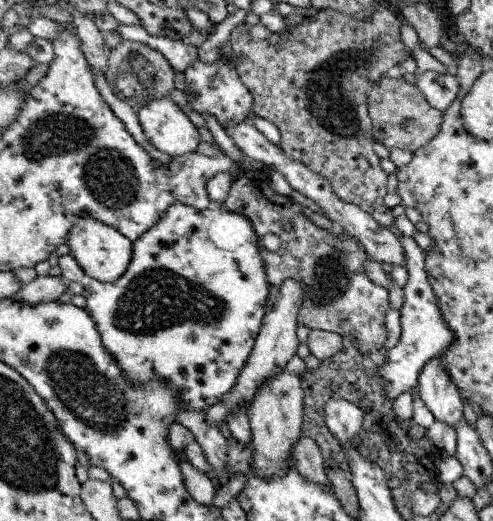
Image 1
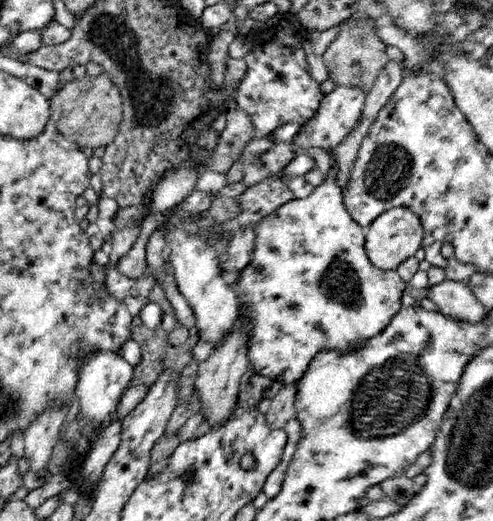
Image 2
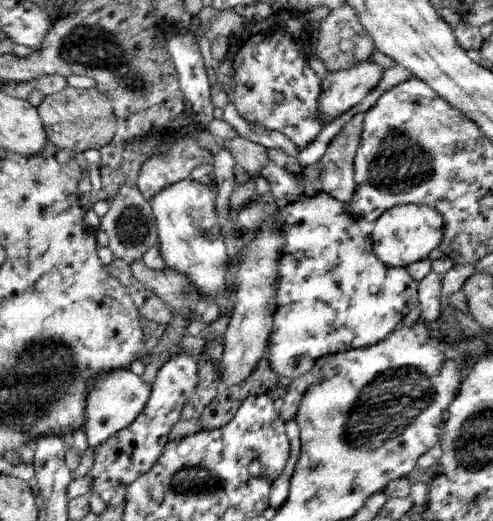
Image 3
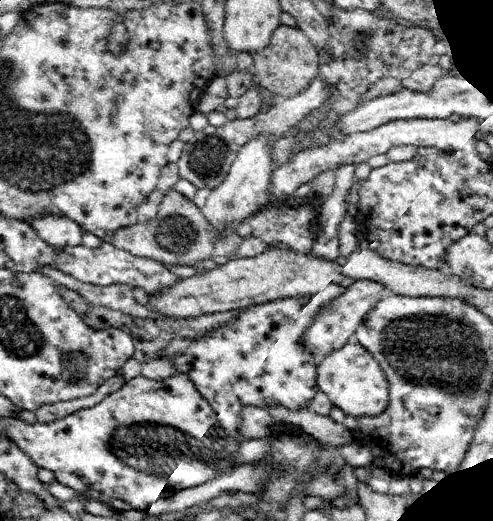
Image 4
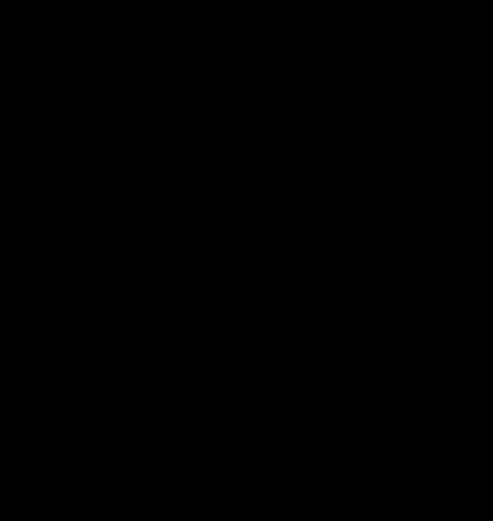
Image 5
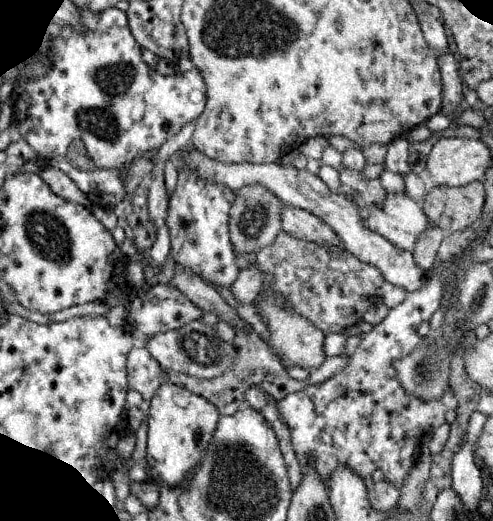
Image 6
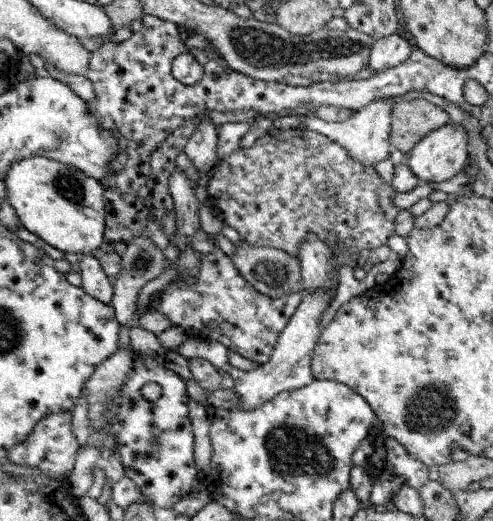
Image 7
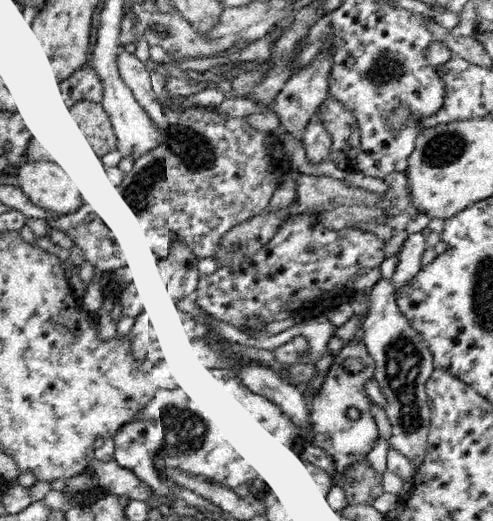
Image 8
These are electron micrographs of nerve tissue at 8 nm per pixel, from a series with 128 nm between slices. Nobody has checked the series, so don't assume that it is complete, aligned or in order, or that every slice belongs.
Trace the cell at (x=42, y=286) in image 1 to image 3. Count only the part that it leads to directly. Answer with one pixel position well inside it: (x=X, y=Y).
(x=483, y=304)

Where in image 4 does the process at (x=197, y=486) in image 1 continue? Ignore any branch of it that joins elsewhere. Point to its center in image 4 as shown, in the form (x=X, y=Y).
(x=49, y=413)

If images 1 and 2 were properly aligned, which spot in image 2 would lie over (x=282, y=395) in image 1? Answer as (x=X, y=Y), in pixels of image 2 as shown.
(x=208, y=389)

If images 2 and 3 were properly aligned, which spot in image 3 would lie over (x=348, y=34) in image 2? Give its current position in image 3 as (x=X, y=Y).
(x=337, y=38)

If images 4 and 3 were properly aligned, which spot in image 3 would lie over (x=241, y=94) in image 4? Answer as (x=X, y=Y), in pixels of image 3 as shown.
(x=92, y=171)

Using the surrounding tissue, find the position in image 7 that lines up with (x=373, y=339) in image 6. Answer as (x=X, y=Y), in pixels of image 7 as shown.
(x=254, y=112)

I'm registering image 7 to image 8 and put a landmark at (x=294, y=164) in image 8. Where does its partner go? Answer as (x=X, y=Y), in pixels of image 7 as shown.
(x=205, y=185)

